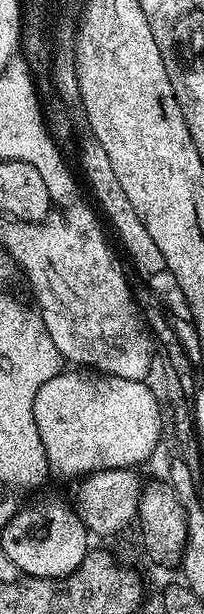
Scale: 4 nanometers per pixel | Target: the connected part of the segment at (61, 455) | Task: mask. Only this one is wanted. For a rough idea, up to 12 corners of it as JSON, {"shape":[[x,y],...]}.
{"shape":[[65,369],[35,393],[50,472],[133,469],[161,439],[140,379]]}

